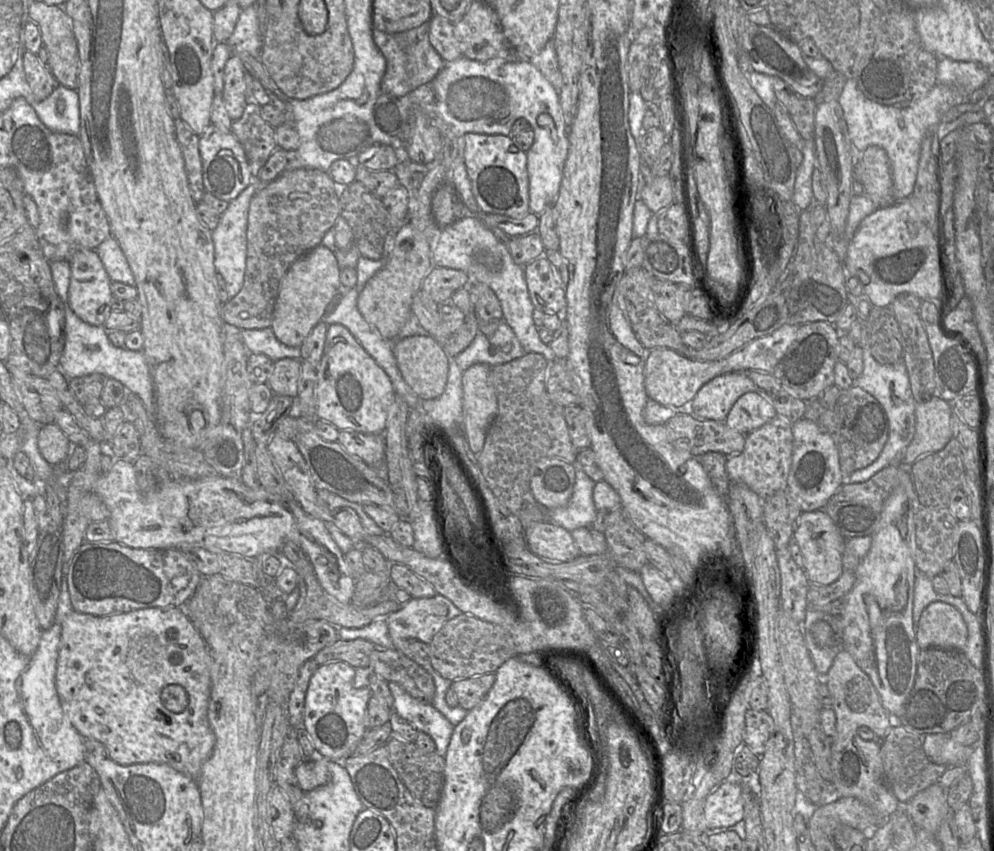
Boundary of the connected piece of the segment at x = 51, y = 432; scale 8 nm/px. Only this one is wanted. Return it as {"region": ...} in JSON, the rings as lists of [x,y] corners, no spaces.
{"region":[[[54,423],[41,426],[37,443],[41,455],[53,466],[65,464],[73,448],[68,437]]]}

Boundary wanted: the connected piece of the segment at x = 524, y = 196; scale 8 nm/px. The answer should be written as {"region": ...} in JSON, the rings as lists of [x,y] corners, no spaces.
{"region":[[[467,133],[458,139],[458,143],[462,143],[471,190],[482,214],[523,218],[529,212],[526,153],[519,150],[511,138],[503,135]]]}

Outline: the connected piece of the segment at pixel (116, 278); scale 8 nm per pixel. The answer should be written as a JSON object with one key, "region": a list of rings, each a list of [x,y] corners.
{"region":[[[113,236],[106,238],[95,251],[112,282],[135,286],[135,278],[127,258]]]}

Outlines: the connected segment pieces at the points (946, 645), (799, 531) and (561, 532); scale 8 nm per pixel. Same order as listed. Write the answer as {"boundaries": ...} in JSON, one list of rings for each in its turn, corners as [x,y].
{"boundaries":[[[[932,602],[920,617],[916,639],[921,649],[962,651],[967,643],[968,628],[956,607],[946,602]]],[[[824,510],[803,512],[800,515],[792,541],[803,555],[803,569],[812,585],[826,586],[834,583],[842,575],[846,540]]],[[[537,522],[525,529],[528,548],[552,562],[567,562],[581,555],[571,532],[551,522]]]]}

